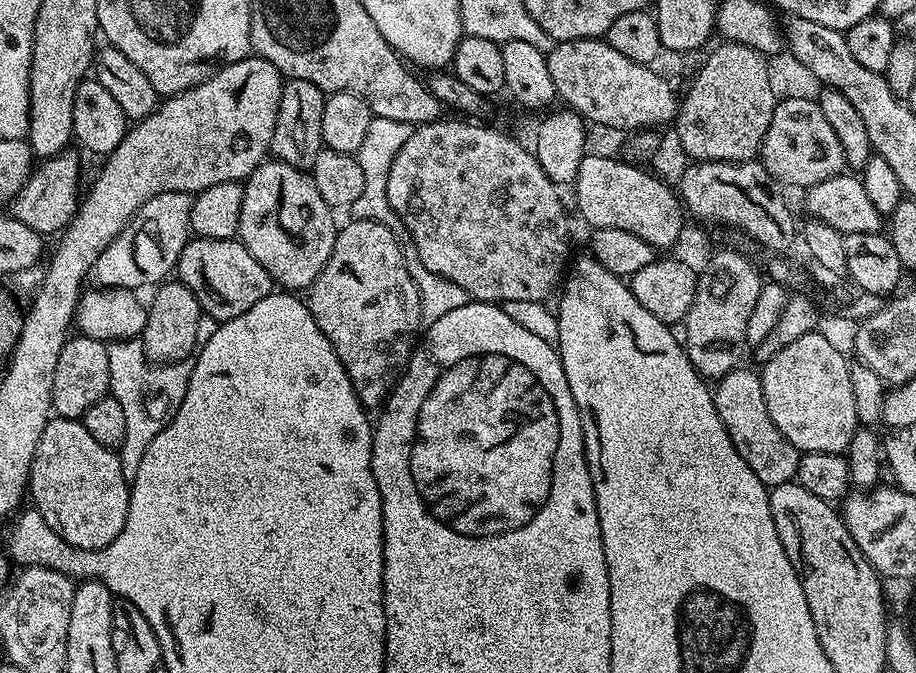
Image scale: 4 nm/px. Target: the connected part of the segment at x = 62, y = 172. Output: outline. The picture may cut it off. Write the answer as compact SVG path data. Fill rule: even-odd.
M65 150L56 156L49 156L44 164L35 169L28 181L18 190L18 194L10 202L10 215L18 222L30 226L30 230L39 232L45 238L55 237L68 227L79 207L80 190L80 160ZM77 195L77 198L76 198Z

